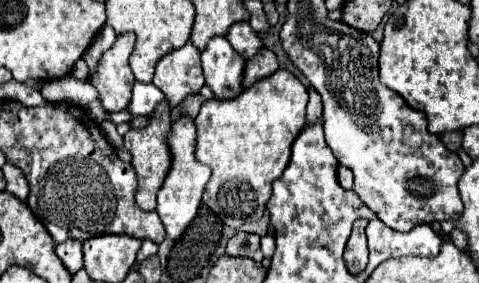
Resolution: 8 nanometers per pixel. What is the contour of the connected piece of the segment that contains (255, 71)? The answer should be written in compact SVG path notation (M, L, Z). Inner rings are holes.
M262 48L252 60L246 62L242 86L248 88L256 80L262 80L262 78L272 76L276 70L278 70L278 58L276 58L276 54L272 50L268 50L268 48Z

